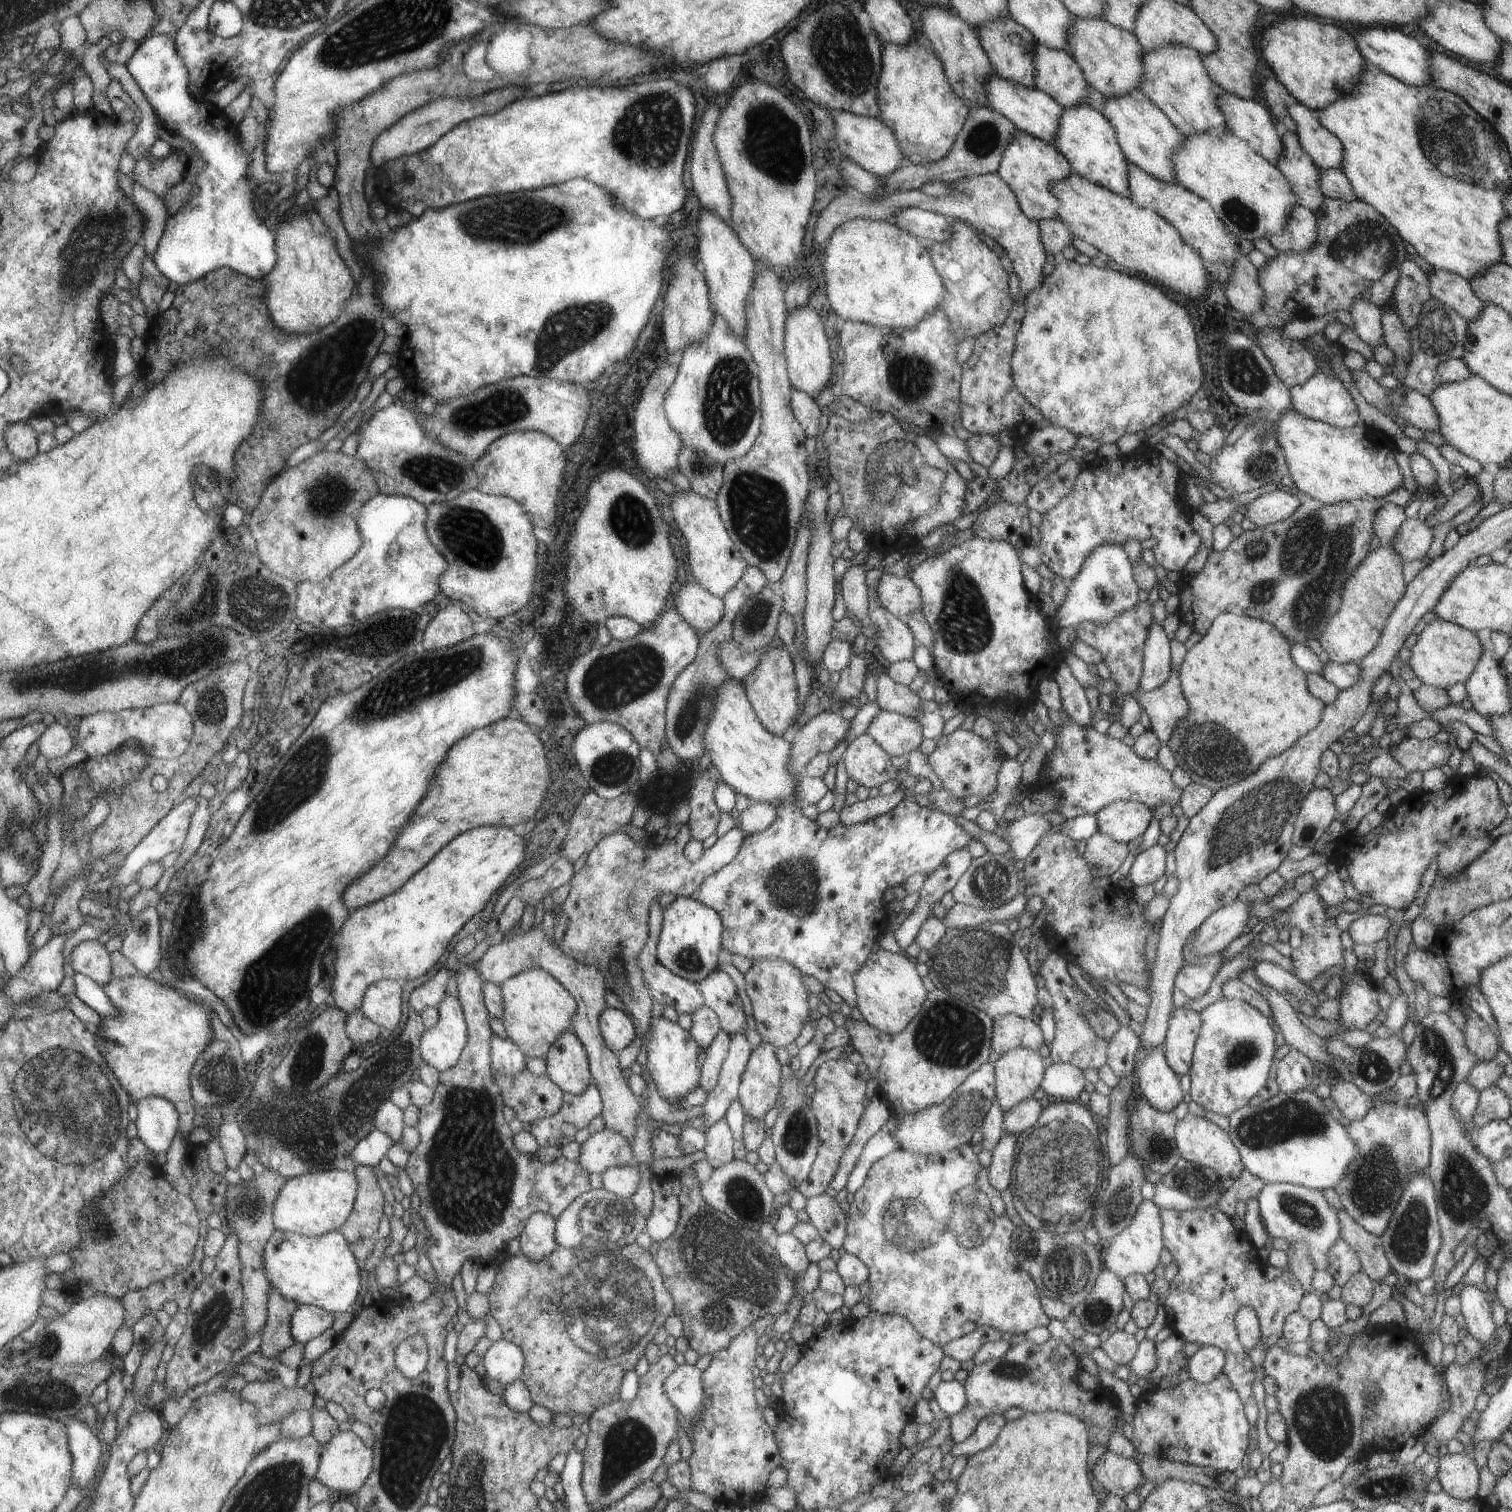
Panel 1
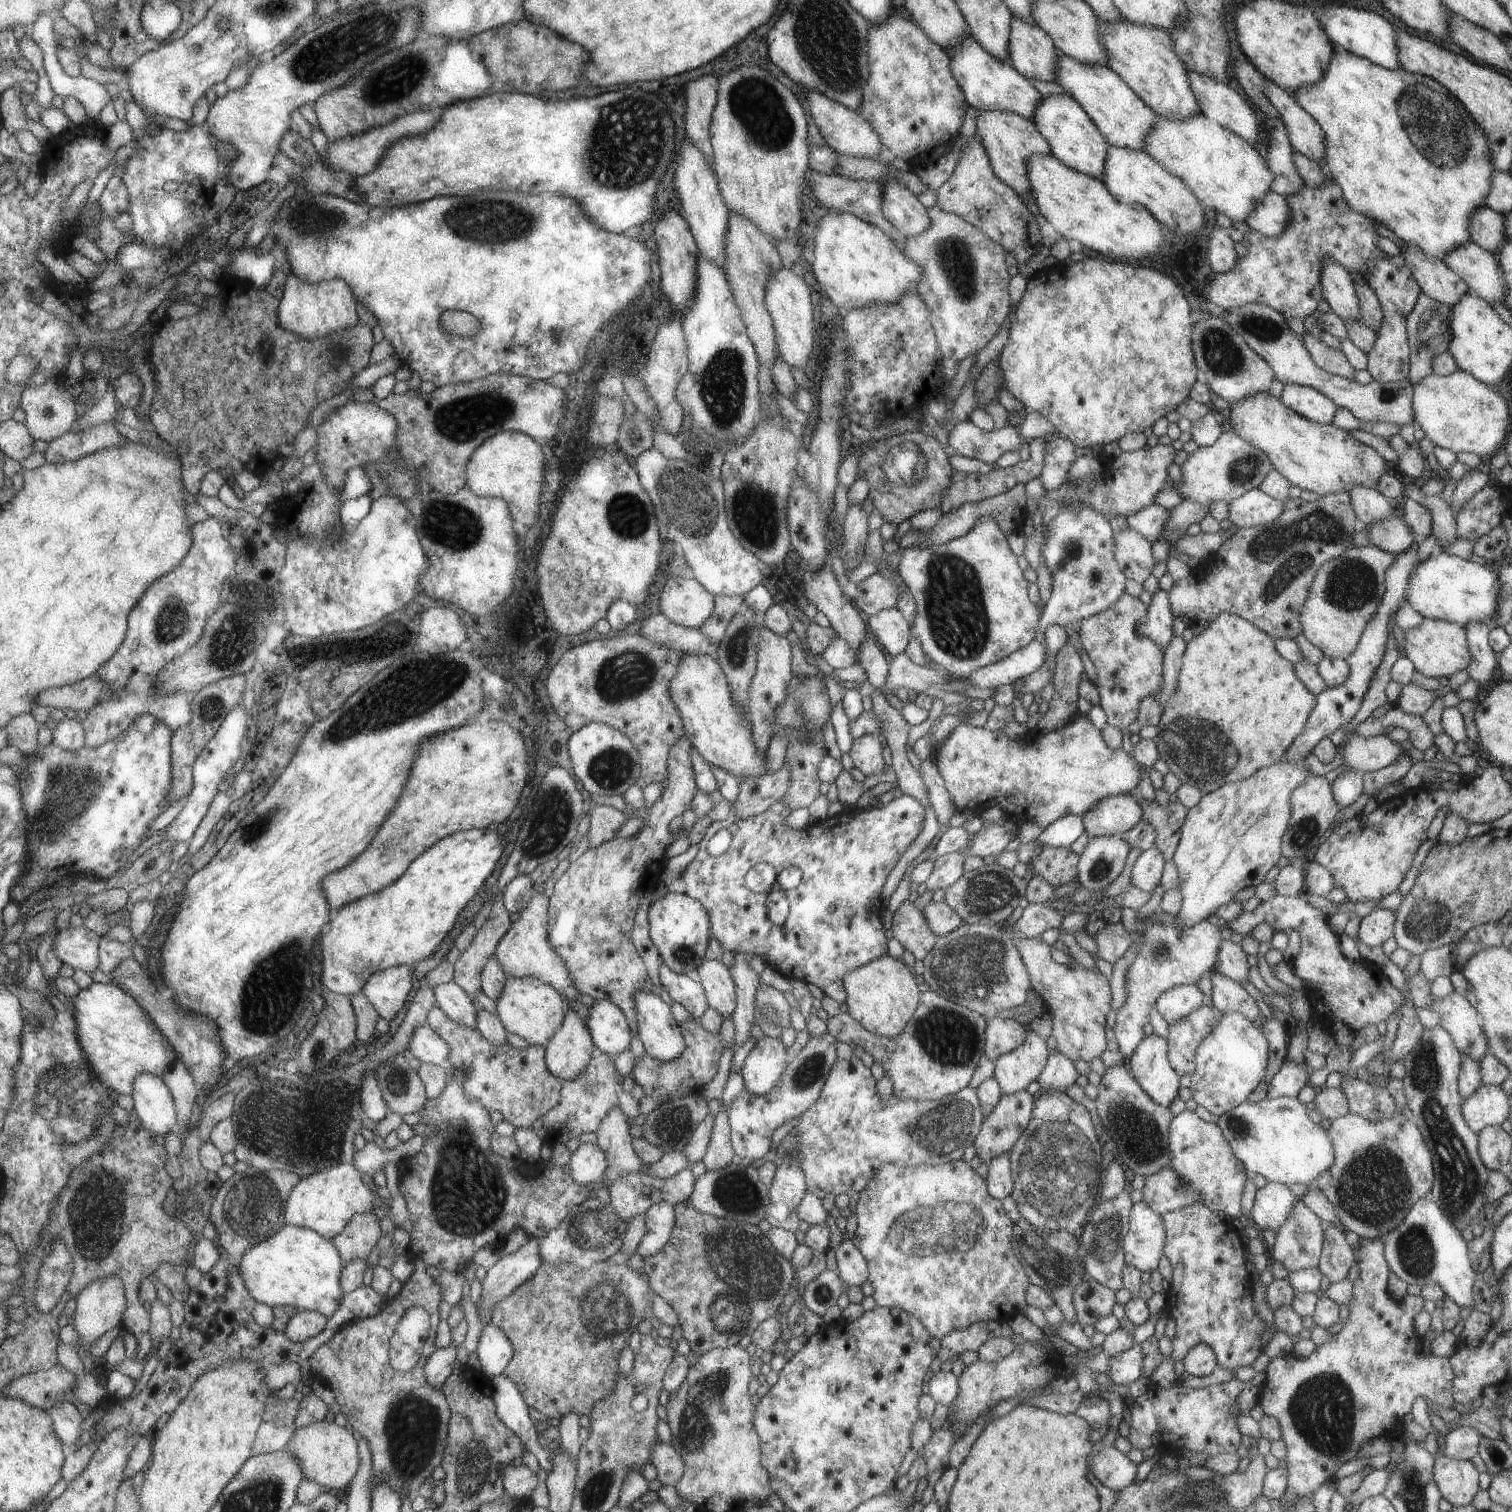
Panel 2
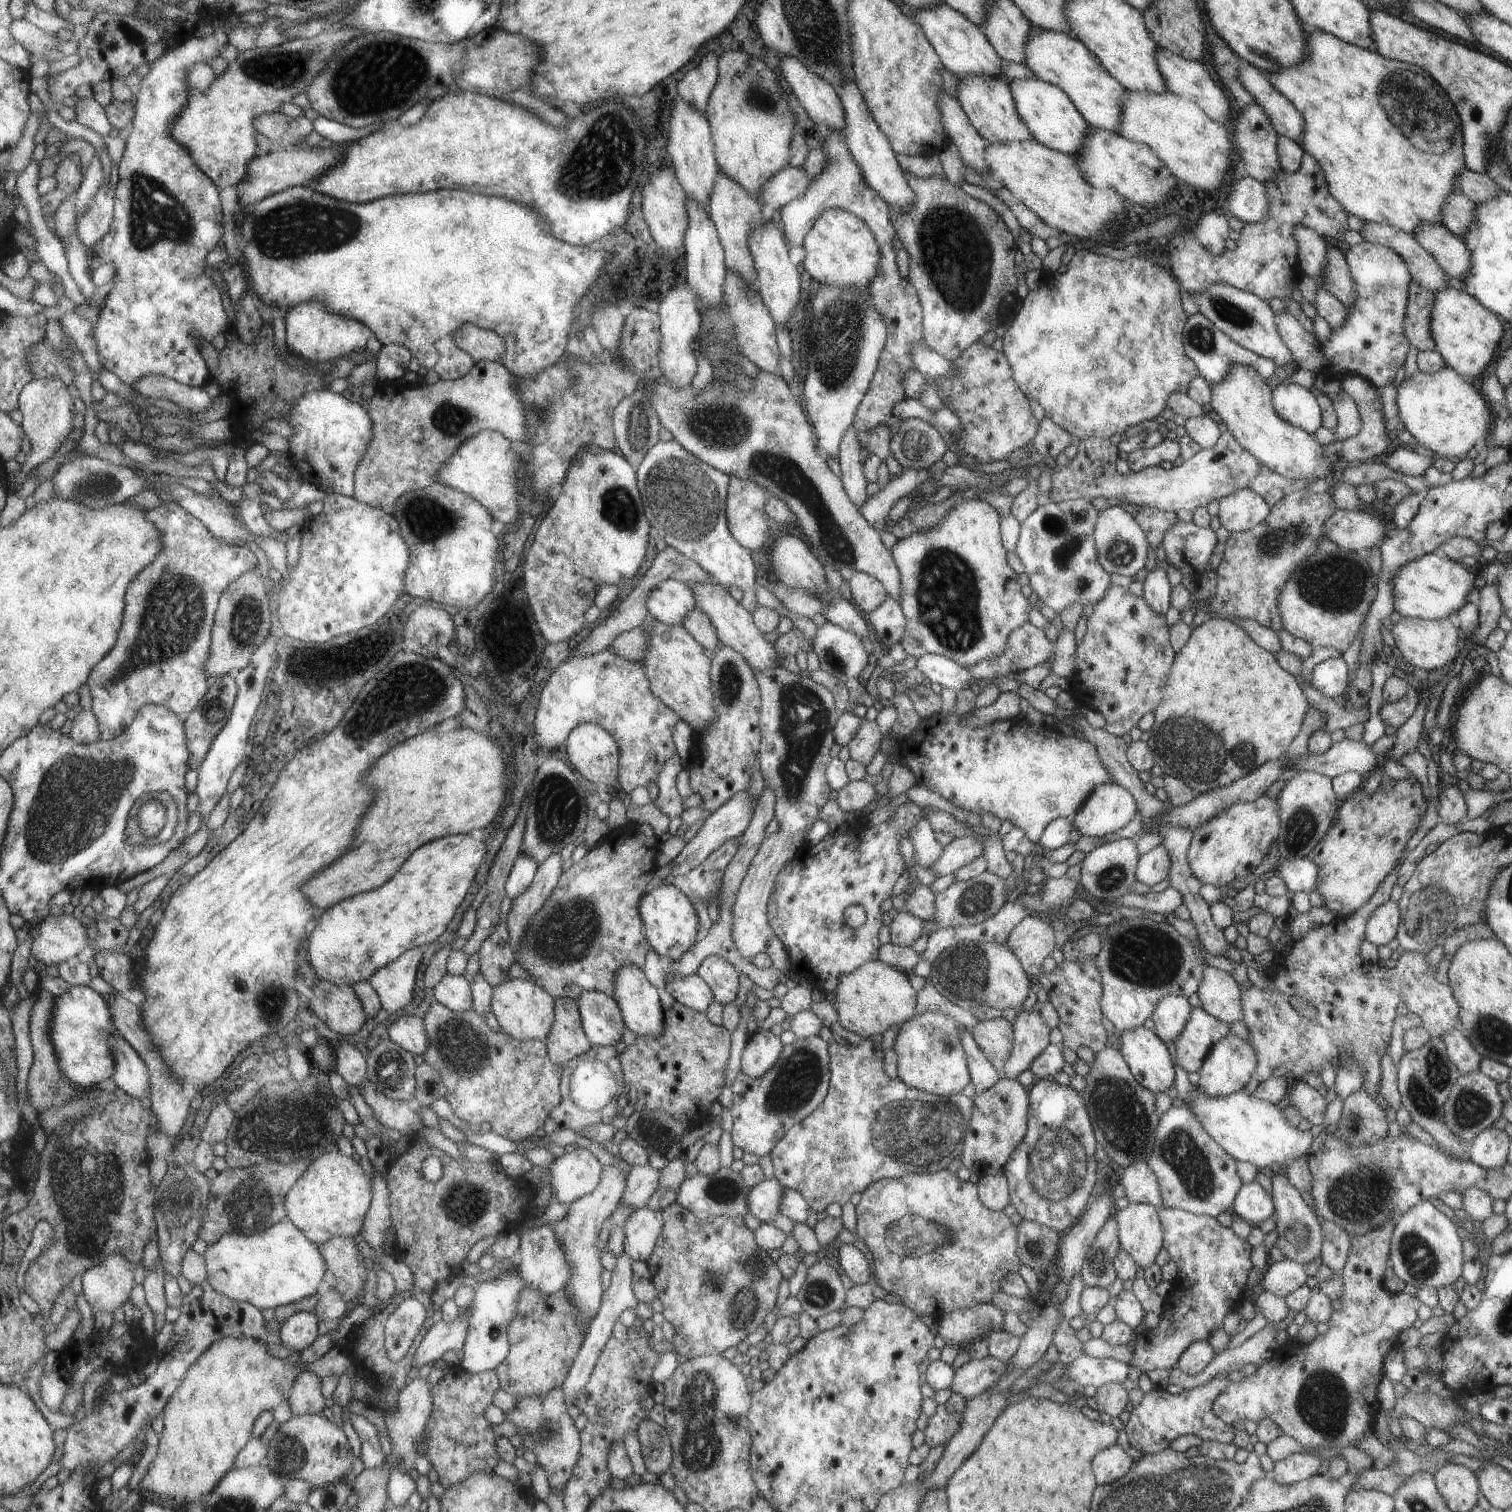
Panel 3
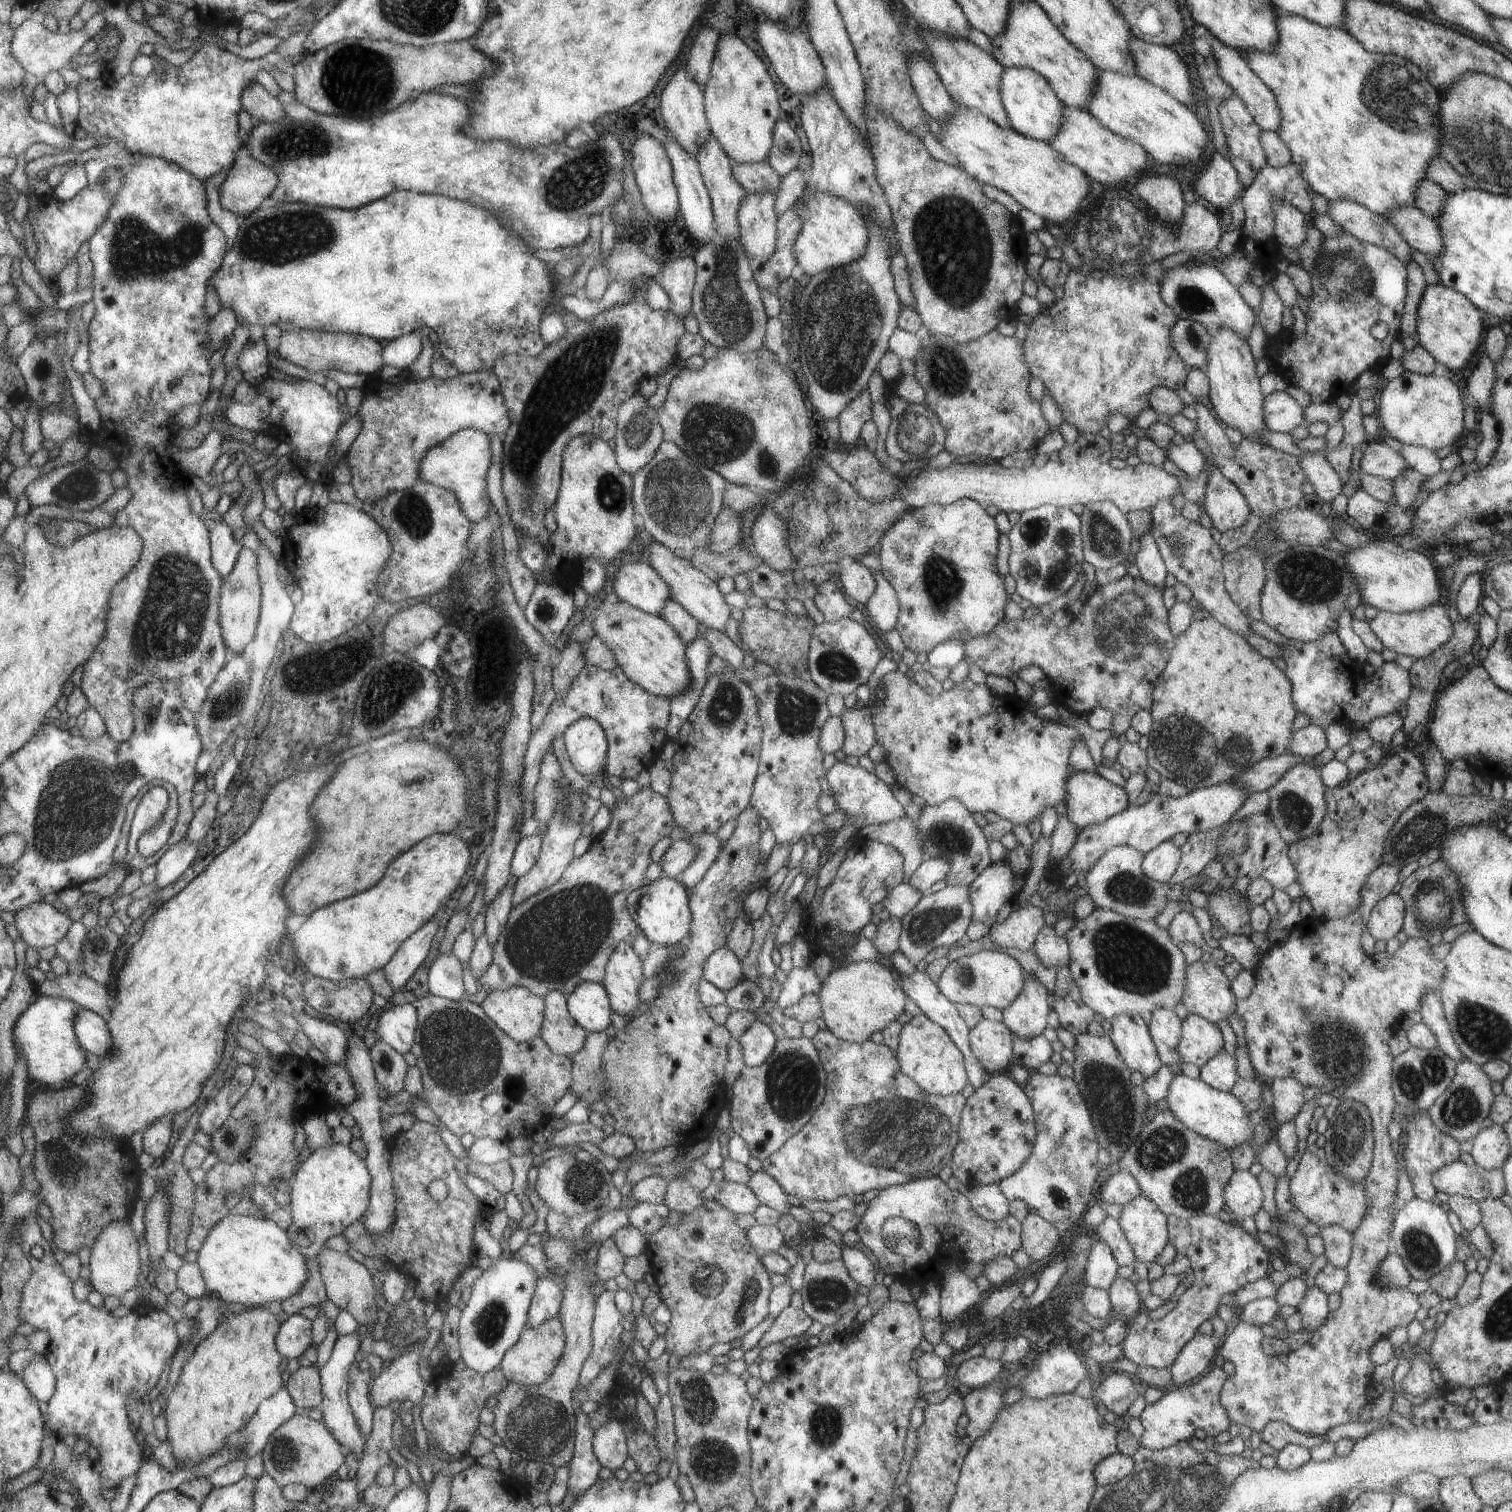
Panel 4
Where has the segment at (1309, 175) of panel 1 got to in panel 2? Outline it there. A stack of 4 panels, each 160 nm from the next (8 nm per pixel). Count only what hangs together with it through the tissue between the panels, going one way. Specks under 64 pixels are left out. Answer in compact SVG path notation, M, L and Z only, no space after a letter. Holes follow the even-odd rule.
M1280 120L1272 123L1267 130L1267 140L1267 164L1273 172L1272 192L1282 196L1293 196L1303 186L1303 180L1295 170L1294 151L1287 130Z

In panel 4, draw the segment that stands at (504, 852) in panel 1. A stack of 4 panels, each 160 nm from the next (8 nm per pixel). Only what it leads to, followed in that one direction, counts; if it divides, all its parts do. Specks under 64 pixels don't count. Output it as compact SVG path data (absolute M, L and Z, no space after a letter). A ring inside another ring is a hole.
M450 833L435 834L415 844L389 864L389 876L377 886L309 916L307 924L293 934L303 970L307 975L341 983L383 969L423 924L440 914L451 894L459 891L457 887L471 862L473 852L468 842Z

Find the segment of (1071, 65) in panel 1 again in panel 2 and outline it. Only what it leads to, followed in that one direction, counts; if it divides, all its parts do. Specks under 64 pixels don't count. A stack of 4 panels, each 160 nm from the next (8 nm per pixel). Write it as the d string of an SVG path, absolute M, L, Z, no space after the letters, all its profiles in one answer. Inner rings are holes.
M1017 17L1012 18L1012 27L1009 28L1009 64L1020 76L1031 81L1055 82L1057 58L1060 58L1060 55L1047 33L1032 21L1023 22Z

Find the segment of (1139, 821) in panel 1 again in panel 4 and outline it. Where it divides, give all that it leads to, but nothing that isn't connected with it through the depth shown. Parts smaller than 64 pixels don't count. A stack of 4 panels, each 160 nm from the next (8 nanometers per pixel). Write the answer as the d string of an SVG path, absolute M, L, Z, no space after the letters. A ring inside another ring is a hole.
M1074 772L1067 780L1064 816L1077 829L1093 826L1129 806L1125 791L1095 772Z

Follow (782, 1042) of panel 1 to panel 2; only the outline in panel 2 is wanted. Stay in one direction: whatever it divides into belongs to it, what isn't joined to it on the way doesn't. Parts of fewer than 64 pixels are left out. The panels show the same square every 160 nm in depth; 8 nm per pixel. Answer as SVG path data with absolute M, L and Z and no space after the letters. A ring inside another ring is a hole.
M759 982L755 990L754 1000L754 1024L759 1027L765 1037L780 1039L779 1032L790 1026L790 1018L787 1018L787 1002L783 998L783 992Z

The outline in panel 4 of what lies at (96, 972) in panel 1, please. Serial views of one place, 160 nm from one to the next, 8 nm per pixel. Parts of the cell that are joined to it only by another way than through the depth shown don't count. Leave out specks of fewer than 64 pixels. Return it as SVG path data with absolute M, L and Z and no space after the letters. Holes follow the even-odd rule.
M47 902L27 906L14 916L20 938L37 952L41 948L61 944L74 923L66 912L59 912Z

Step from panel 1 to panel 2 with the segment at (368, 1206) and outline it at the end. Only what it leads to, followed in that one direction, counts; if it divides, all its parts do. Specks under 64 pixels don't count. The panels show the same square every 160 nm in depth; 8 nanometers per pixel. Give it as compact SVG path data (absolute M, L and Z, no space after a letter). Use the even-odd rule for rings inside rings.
M373 1208L369 1212L357 1212L344 1232L332 1240L341 1248L343 1261L347 1266L357 1258L374 1257L377 1242L383 1234L381 1218L375 1216Z

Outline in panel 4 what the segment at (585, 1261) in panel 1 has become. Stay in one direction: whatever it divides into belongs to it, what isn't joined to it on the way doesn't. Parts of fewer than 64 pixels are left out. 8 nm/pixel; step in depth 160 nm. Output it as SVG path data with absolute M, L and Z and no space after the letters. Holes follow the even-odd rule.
M561 1316L543 1322L541 1326L525 1326L521 1339L511 1348L501 1362L501 1370L507 1376L511 1387L536 1386L549 1381L564 1356L567 1336Z

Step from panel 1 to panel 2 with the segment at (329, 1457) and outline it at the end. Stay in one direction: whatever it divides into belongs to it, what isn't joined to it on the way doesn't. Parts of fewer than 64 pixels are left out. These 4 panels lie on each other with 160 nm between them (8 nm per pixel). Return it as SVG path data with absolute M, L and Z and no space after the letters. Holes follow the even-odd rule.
M323 1420L307 1428L297 1429L297 1436L293 1436L293 1440L289 1440L285 1448L293 1452L293 1456L297 1456L305 1472L305 1479L317 1482L331 1492L340 1493L349 1486L349 1482L357 1476L359 1470L359 1444L352 1433L335 1422Z

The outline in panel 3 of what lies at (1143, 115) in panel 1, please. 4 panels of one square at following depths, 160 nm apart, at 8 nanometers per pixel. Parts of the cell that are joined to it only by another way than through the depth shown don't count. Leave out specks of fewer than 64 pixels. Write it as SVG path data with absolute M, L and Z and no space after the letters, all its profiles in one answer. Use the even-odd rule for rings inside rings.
M1033 27L1029 40L1025 42L1025 65L1038 80L1061 89L1089 127L1117 133L1121 122L1121 100L1127 90L1107 73L1101 62L1079 40L1061 32Z

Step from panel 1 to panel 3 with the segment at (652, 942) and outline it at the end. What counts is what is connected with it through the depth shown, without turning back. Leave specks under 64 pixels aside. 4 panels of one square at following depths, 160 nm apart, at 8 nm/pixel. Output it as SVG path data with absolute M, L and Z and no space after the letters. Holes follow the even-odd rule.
M665 972L665 992L674 1002L687 1006L693 1012L704 1012L712 1004L712 992L709 986L696 974L675 978Z

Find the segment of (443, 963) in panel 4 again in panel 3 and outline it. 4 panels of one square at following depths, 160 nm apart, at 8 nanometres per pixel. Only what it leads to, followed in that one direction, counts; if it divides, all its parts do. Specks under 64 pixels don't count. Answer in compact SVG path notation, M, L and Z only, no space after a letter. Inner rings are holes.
M447 974L435 986L434 1001L455 1012L467 1012L474 1008L472 984L465 975Z

